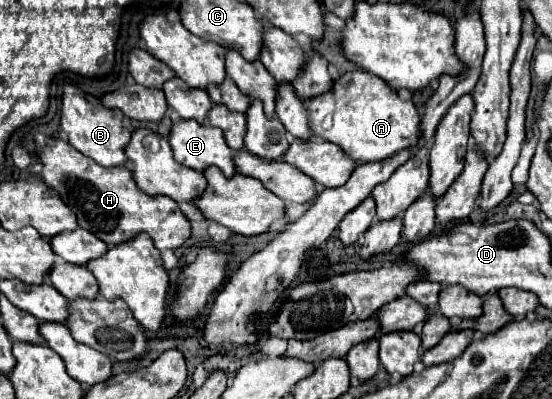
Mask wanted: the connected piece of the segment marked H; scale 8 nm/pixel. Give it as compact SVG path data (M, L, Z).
M56 139L54 147L40 149L40 161L44 165L42 179L68 203L68 207L76 213L78 225L84 227L86 231L94 233L98 239L102 239L108 245L120 245L130 239L134 239L140 233L148 233L154 239L154 245L160 251L166 249L178 249L190 239L190 221L184 217L180 211L178 203L172 201L170 197L150 197L142 189L136 189L136 181L132 181L132 173L126 167L102 167L90 157L84 157L80 151L72 149L70 143Z

